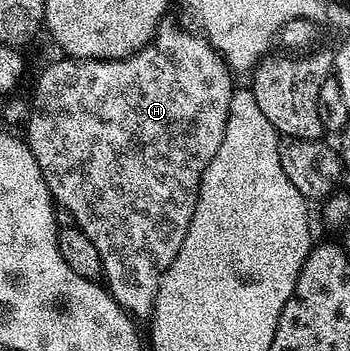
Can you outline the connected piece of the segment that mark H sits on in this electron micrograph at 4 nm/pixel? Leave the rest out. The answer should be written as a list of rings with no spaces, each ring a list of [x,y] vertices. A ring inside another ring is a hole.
[[[161,23],[160,27],[156,29],[155,36],[152,37],[152,42],[147,44],[143,50],[121,60],[59,58],[60,60],[54,61],[53,64],[46,65],[36,80],[36,90],[32,94],[32,109],[28,112],[26,143],[42,170],[42,178],[46,182],[48,193],[61,209],[64,207],[72,215],[71,223],[80,228],[82,234],[90,234],[90,242],[94,242],[94,246],[98,246],[98,252],[102,252],[100,262],[106,262],[106,270],[102,273],[102,278],[110,278],[110,283],[106,285],[109,294],[113,298],[120,298],[122,302],[126,302],[126,306],[130,306],[128,315],[137,321],[147,321],[151,317],[152,307],[156,301],[156,295],[152,293],[152,290],[156,290],[152,288],[154,278],[163,276],[174,262],[174,258],[186,238],[186,230],[190,230],[190,222],[194,218],[194,210],[196,209],[196,199],[200,193],[200,180],[204,177],[206,166],[210,166],[214,154],[218,154],[218,146],[222,146],[222,138],[226,134],[230,98],[234,91],[233,75],[224,59],[213,50],[203,35],[197,34],[195,31],[193,31],[194,33],[183,32],[182,29],[175,28],[174,25],[168,23]],[[130,206],[144,206],[144,210],[140,210],[140,212],[148,212],[148,220],[144,220],[144,222],[148,222],[146,226],[150,226],[150,228],[148,230],[144,228],[146,234],[136,234],[138,228],[134,228],[134,224],[132,224],[132,230],[128,230],[128,222],[130,222],[128,208]]]

